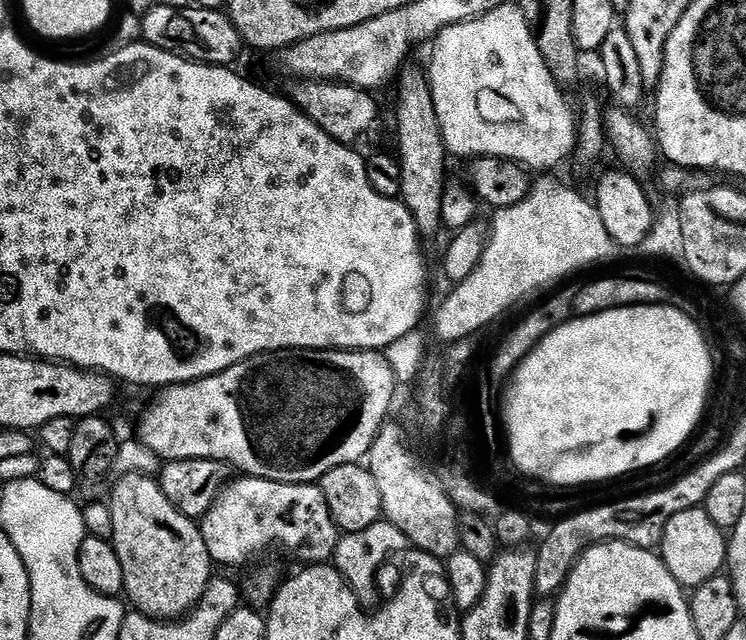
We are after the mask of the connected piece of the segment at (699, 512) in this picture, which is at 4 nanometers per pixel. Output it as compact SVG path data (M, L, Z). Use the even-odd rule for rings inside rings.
M703 507L682 510L665 526L658 552L672 577L685 589L695 590L699 584L707 584L717 579L721 575L719 572L725 571L728 559L726 532L704 513Z

